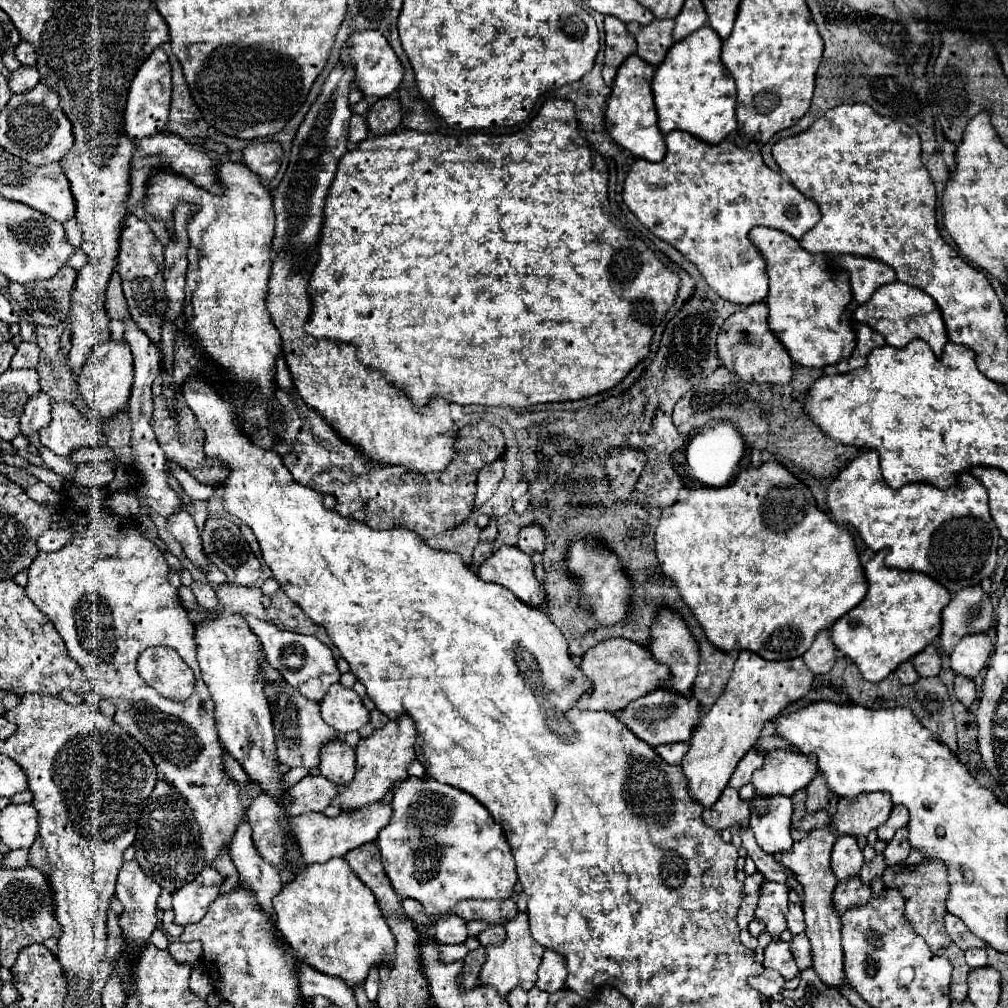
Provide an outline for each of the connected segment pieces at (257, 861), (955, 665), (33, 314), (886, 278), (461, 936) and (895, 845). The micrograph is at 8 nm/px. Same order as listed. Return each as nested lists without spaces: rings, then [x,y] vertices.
[[[242,819],[240,827],[234,831],[234,839],[230,841],[230,857],[240,875],[240,887],[252,891],[258,907],[272,919],[274,905],[272,899],[282,889],[280,869],[266,863],[252,841],[252,827],[248,819]]]
[[[974,633],[962,637],[962,641],[950,653],[950,667],[956,675],[974,679],[986,665],[992,653],[992,641],[986,633]]]
[[[64,265],[52,279],[36,281],[30,285],[10,283],[6,289],[16,301],[16,307],[24,311],[32,323],[42,327],[54,327],[68,321],[70,293],[74,289],[76,271]]]
[[[834,257],[834,267],[848,271],[852,295],[858,303],[866,303],[872,293],[888,283],[896,281],[894,269],[890,269],[886,263],[878,259],[868,257]]]
[[[450,915],[450,919],[438,919],[438,923],[434,923],[434,937],[444,945],[464,943],[468,939],[466,921],[458,915]]]
[[[902,827],[902,831],[898,831],[898,835],[894,835],[894,839],[886,845],[884,857],[888,865],[896,865],[896,863],[904,863],[908,853],[910,853],[910,843],[908,843],[908,829]]]

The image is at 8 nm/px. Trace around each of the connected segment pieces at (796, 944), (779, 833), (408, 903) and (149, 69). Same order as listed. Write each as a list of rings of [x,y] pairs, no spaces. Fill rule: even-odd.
[[[798,933],[792,937],[792,941],[788,943],[790,945],[790,951],[798,963],[798,969],[806,969],[806,967],[812,967],[812,955],[810,955],[810,941],[806,937],[806,933]]]
[[[758,795],[750,803],[750,827],[756,835],[758,845],[774,855],[778,851],[788,851],[792,847],[790,837],[790,817],[792,799],[786,795]]]
[[[404,899],[404,901],[402,901],[402,909],[404,909],[404,913],[406,913],[410,919],[414,919],[416,915],[426,915],[426,913],[424,913],[424,907],[422,907],[418,901],[414,901],[414,899]]]
[[[156,47],[152,55],[146,59],[146,63],[140,67],[140,71],[136,73],[126,101],[124,129],[134,143],[138,143],[144,137],[156,135],[166,127],[168,111],[170,111],[170,95],[172,95],[172,77],[170,77],[168,55],[164,53],[162,47]]]

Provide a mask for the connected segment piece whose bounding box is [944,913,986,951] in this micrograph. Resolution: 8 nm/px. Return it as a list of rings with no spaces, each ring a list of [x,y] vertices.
[[[946,913],[944,917],[944,927],[950,935],[950,939],[962,949],[962,951],[968,951],[972,947],[980,947],[980,949],[986,949],[986,943],[982,939],[978,939],[958,917]]]

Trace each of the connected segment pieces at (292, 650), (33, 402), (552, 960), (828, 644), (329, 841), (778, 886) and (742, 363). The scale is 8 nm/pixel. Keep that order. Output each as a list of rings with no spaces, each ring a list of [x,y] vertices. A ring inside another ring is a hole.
[[[244,615],[244,619],[248,621],[248,625],[252,625],[252,631],[258,635],[258,639],[266,651],[268,663],[286,679],[288,685],[298,689],[306,699],[320,701],[326,695],[328,687],[338,683],[340,671],[336,669],[332,651],[322,641],[318,641],[316,637],[308,637],[308,635],[280,631],[272,623],[266,623],[254,615]]]
[[[42,391],[26,403],[22,419],[20,419],[20,431],[24,437],[32,437],[40,433],[40,429],[48,427],[50,419],[52,419],[50,417],[50,397]]]
[[[546,949],[542,963],[538,967],[538,981],[536,987],[546,991],[546,993],[556,993],[564,987],[566,981],[566,963],[562,959],[562,955],[558,955],[556,951]]]
[[[824,629],[818,633],[818,637],[814,639],[812,647],[802,655],[804,663],[808,665],[808,669],[816,675],[820,673],[828,673],[836,661],[836,647],[830,639],[830,631]]]
[[[376,801],[352,813],[346,813],[346,815],[340,813],[334,819],[326,817],[324,813],[306,813],[294,819],[288,817],[288,827],[294,829],[296,843],[302,851],[304,865],[312,865],[312,863],[326,863],[334,857],[344,857],[348,851],[376,841],[378,833],[382,831],[382,827],[386,827],[390,817],[392,817],[392,805]]]
[[[764,881],[756,907],[756,917],[766,923],[766,931],[772,937],[778,937],[786,929],[784,919],[786,907],[788,907],[788,885],[776,881]]]
[[[752,303],[730,315],[718,335],[718,355],[722,365],[738,373],[748,383],[790,383],[792,365],[786,347],[778,343],[778,337],[768,329],[768,307],[766,303]]]

